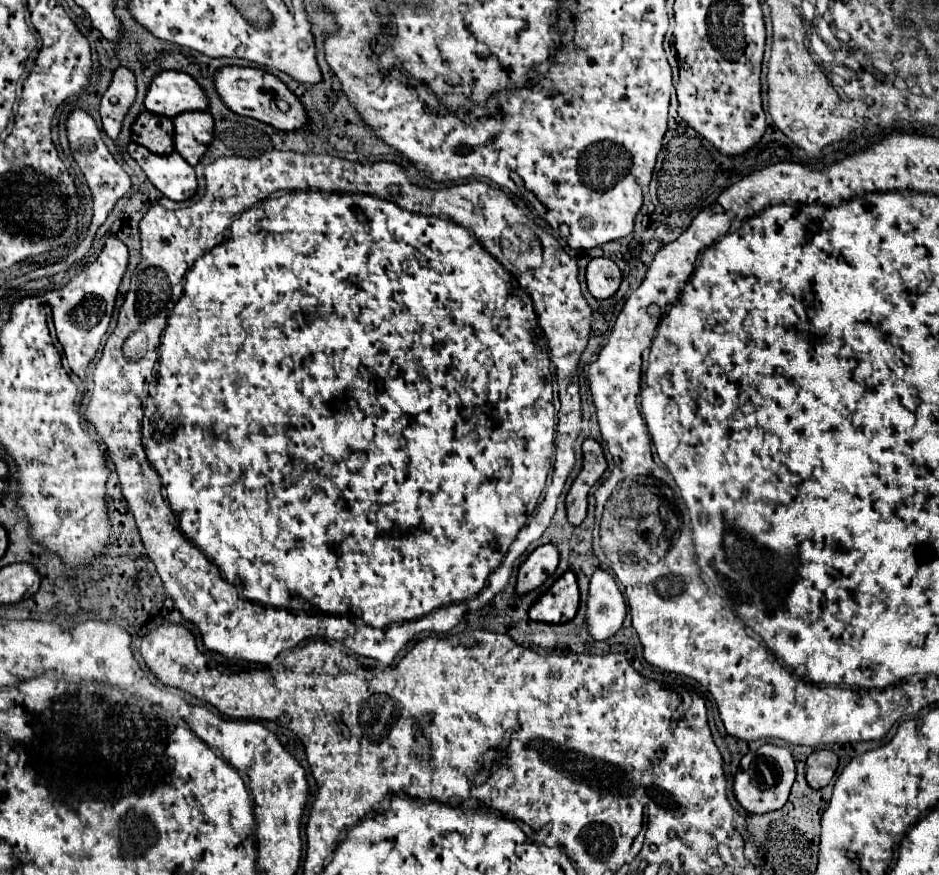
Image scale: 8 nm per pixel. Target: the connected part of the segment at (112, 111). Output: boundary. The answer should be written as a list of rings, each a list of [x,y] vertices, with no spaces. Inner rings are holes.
[[[117,67],[109,89],[101,97],[101,121],[109,139],[117,139],[121,123],[131,103],[135,101],[135,79],[125,67]]]

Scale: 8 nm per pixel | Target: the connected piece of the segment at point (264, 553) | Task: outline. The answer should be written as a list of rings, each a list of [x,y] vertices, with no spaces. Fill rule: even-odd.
[[[269,151],[269,153],[267,153],[267,155],[259,155],[259,157],[253,157],[253,159],[245,159],[245,157],[221,157],[221,159],[217,159],[217,161],[213,161],[213,163],[211,163],[211,165],[207,165],[207,167],[205,167],[205,195],[203,195],[203,199],[199,199],[199,201],[197,201],[197,203],[193,203],[193,205],[191,205],[191,207],[185,207],[185,209],[177,209],[177,211],[165,211],[165,209],[163,209],[163,207],[161,207],[161,205],[153,205],[153,207],[151,207],[151,209],[149,209],[149,211],[147,211],[147,213],[145,213],[145,217],[143,217],[143,219],[141,219],[141,223],[139,223],[139,235],[141,235],[141,261],[139,261],[139,265],[137,265],[137,271],[135,271],[135,277],[131,277],[131,285],[129,285],[129,291],[127,291],[127,295],[125,295],[125,301],[123,301],[123,305],[121,305],[121,309],[119,309],[119,321],[117,321],[117,327],[115,327],[115,331],[113,331],[113,335],[111,335],[111,337],[109,337],[109,339],[107,339],[107,345],[105,345],[105,349],[103,349],[103,355],[101,355],[101,359],[99,359],[99,363],[97,363],[97,365],[95,365],[95,373],[93,373],[93,383],[95,383],[95,387],[93,387],[93,395],[91,395],[91,401],[89,401],[89,407],[87,407],[87,413],[85,413],[85,417],[87,417],[87,421],[89,421],[89,423],[91,423],[91,425],[93,425],[93,429],[95,429],[95,431],[97,431],[97,433],[99,433],[99,437],[101,437],[101,441],[103,441],[103,443],[105,443],[105,447],[107,447],[107,457],[109,457],[109,459],[111,459],[111,461],[113,461],[113,465],[115,465],[115,469],[117,469],[117,473],[119,473],[119,481],[121,481],[121,489],[123,489],[123,495],[125,495],[125,499],[127,499],[127,503],[129,503],[129,507],[131,507],[131,511],[133,511],[133,515],[135,515],[135,521],[137,521],[137,529],[139,529],[139,533],[141,533],[141,539],[143,539],[143,545],[145,545],[145,549],[147,549],[147,555],[149,555],[149,559],[151,559],[151,561],[153,561],[153,563],[155,563],[155,567],[157,567],[157,573],[159,573],[159,577],[161,577],[161,581],[163,581],[163,585],[165,585],[165,589],[167,589],[167,595],[169,595],[169,597],[171,597],[171,599],[173,599],[173,601],[175,601],[175,605],[177,605],[177,609],[179,609],[179,611],[181,611],[181,615],[183,615],[183,617],[185,617],[185,619],[189,619],[189,621],[191,621],[191,623],[195,623],[195,625],[197,625],[197,627],[199,627],[199,631],[201,631],[201,637],[203,637],[203,645],[205,645],[205,647],[207,647],[207,649],[209,649],[209,651],[215,651],[215,653],[221,653],[221,655],[225,655],[225,657],[227,657],[227,659],[243,659],[243,661],[251,661],[251,663],[263,663],[263,665],[265,665],[265,663],[271,663],[271,661],[273,661],[273,659],[275,659],[275,657],[277,657],[277,655],[279,655],[279,653],[281,653],[281,651],[285,651],[285,649],[291,649],[291,647],[295,647],[295,645],[297,645],[297,643],[299,643],[299,641],[303,641],[303,639],[307,639],[307,637],[311,637],[311,635],[321,635],[321,637],[327,637],[327,639],[335,639],[335,641],[339,641],[339,643],[343,643],[343,645],[345,645],[345,647],[349,647],[349,649],[351,649],[351,651],[353,651],[353,653],[357,653],[357,655],[363,655],[363,657],[371,657],[371,659],[377,659],[377,661],[381,661],[381,663],[383,663],[383,665],[391,665],[391,661],[393,661],[393,659],[395,659],[395,655],[397,655],[397,653],[399,653],[399,651],[401,651],[401,649],[403,649],[403,647],[405,647],[405,645],[407,645],[407,643],[409,643],[409,641],[411,641],[411,639],[413,639],[413,637],[415,637],[415,635],[419,635],[419,633],[429,633],[429,631],[435,631],[435,633],[447,633],[447,631],[449,631],[449,629],[453,629],[453,627],[455,627],[455,625],[457,625],[457,623],[459,623],[459,621],[461,621],[461,619],[463,619],[463,615],[465,615],[465,613],[467,613],[467,611],[477,611],[477,609],[481,609],[481,607],[483,607],[483,605],[487,605],[487,603],[489,603],[489,601],[491,601],[491,599],[493,599],[493,597],[495,597],[495,595],[497,595],[497,593],[499,593],[499,591],[501,591],[501,589],[503,589],[503,587],[505,587],[505,585],[507,585],[507,581],[509,581],[509,575],[511,575],[511,567],[513,567],[513,561],[515,561],[515,559],[517,559],[517,555],[521,555],[521,553],[523,553],[523,551],[525,551],[525,549],[527,549],[527,547],[529,547],[529,545],[531,545],[531,543],[533,543],[533,541],[535,541],[535,539],[539,539],[539,537],[541,537],[541,535],[543,535],[543,531],[545,531],[545,529],[547,529],[547,527],[549,527],[549,523],[551,523],[551,519],[553,519],[553,515],[555,515],[555,505],[557,505],[557,497],[559,497],[559,495],[561,495],[561,489],[563,489],[563,485],[565,485],[565,479],[567,479],[567,475],[569,475],[569,471],[571,471],[571,469],[573,469],[573,465],[575,465],[575,453],[573,453],[573,445],[575,445],[575,439],[577,439],[577,435],[579,435],[579,431],[581,431],[581,395],[579,395],[579,375],[577,375],[577,363],[579,363],[579,357],[581,357],[581,353],[583,353],[583,351],[585,351],[585,347],[587,347],[587,339],[589,339],[589,331],[591,331],[591,323],[593,323],[593,313],[591,313],[591,307],[589,307],[589,305],[587,305],[587,301],[585,301],[585,299],[583,299],[583,295],[581,295],[581,287],[579,287],[579,281],[577,281],[577,263],[575,263],[575,259],[573,259],[573,257],[569,257],[569,255],[567,255],[567,253],[565,253],[565,249],[563,249],[563,247],[561,247],[561,245],[559,245],[559,241],[557,241],[557,239],[555,239],[555,237],[551,237],[551,235],[549,235],[549,233],[547,233],[547,231],[545,231],[545,229],[541,229],[541,227],[537,227],[537,225],[535,225],[535,223],[533,223],[533,221],[531,221],[531,219],[527,219],[527,217],[525,217],[525,215],[523,215],[523,213],[521,213],[521,211],[519,211],[519,207],[515,207],[515,203],[513,203],[513,201],[511,201],[511,199],[509,199],[509,197],[507,197],[507,195],[505,195],[505,193],[503,193],[503,191],[501,191],[501,189],[495,189],[495,187],[491,187],[491,185],[487,185],[487,183],[481,183],[481,181],[469,181],[469,183],[461,183],[461,185],[453,185],[453,187],[447,187],[447,189],[425,189],[425,187],[417,187],[417,185],[413,185],[413,183],[409,183],[409,179],[407,179],[407,175],[405,175],[405,171],[403,171],[403,169],[401,169],[401,167],[399,167],[399,165],[397,165],[397,163],[389,163],[389,161],[379,161],[379,163],[360,163],[360,162],[358,162],[358,161],[352,161],[352,160],[348,160],[348,159],[345,159],[345,158],[341,158],[341,157],[337,157],[337,156],[333,156],[333,155],[311,155],[311,153],[309,153],[309,155],[303,155],[303,153],[293,153],[293,151]],[[307,189],[309,189],[309,193],[281,193],[281,197],[269,197],[269,195],[271,195],[271,193],[275,193],[275,191],[307,191]],[[163,273],[165,273],[165,277],[167,277],[167,281],[169,281],[169,289],[167,289],[167,291],[163,291]],[[549,355],[551,355],[551,363],[553,363],[553,365],[555,365],[555,375],[557,375],[557,385],[559,385],[559,401],[561,401],[561,409],[559,409],[559,413],[557,413],[557,419],[559,419],[559,421],[557,421],[557,437],[555,437],[555,409],[553,409],[553,393],[551,393],[551,371],[549,371]],[[151,371],[153,371],[153,389],[149,389],[149,405],[145,405],[145,399],[147,399],[147,383],[149,383],[149,381],[151,381]],[[143,411],[145,411],[145,447],[143,447],[143,441],[141,441],[141,419],[143,419]],[[553,441],[555,441],[555,460],[554,460],[554,463],[553,463],[553,477],[551,477],[551,485],[549,485],[549,487],[547,487],[547,493],[545,493],[545,498],[544,498],[544,499],[543,499],[543,501],[541,501],[541,503],[539,503],[539,505],[537,505],[537,501],[539,501],[539,495],[541,495],[541,491],[543,491],[543,487],[545,487],[545,481],[547,481],[547,471],[549,471],[549,469],[551,469],[551,455],[553,455]],[[161,483],[163,483],[163,487],[165,487],[165,489],[167,489],[167,497],[169,497],[169,505],[171,505],[171,509],[173,509],[173,511],[171,511],[171,509],[169,509],[169,505],[167,505],[167,503],[165,503],[165,499],[163,499],[163,497],[161,497]],[[321,611],[323,611],[323,613],[329,613],[329,615],[351,615],[351,617],[329,617],[329,615],[321,615],[321,617],[319,617],[319,615],[307,615],[307,613],[321,613]]]

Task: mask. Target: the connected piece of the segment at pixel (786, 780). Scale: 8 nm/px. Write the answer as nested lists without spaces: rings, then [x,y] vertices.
[[[763,745],[757,751],[749,751],[741,759],[741,769],[733,779],[733,793],[745,811],[763,815],[769,811],[777,811],[787,803],[793,781],[795,781],[795,759],[791,751],[777,745]]]

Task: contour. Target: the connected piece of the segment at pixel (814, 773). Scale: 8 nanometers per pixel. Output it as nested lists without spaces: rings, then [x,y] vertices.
[[[819,749],[813,751],[807,757],[807,785],[811,789],[823,789],[835,775],[837,769],[837,755],[831,749]]]

